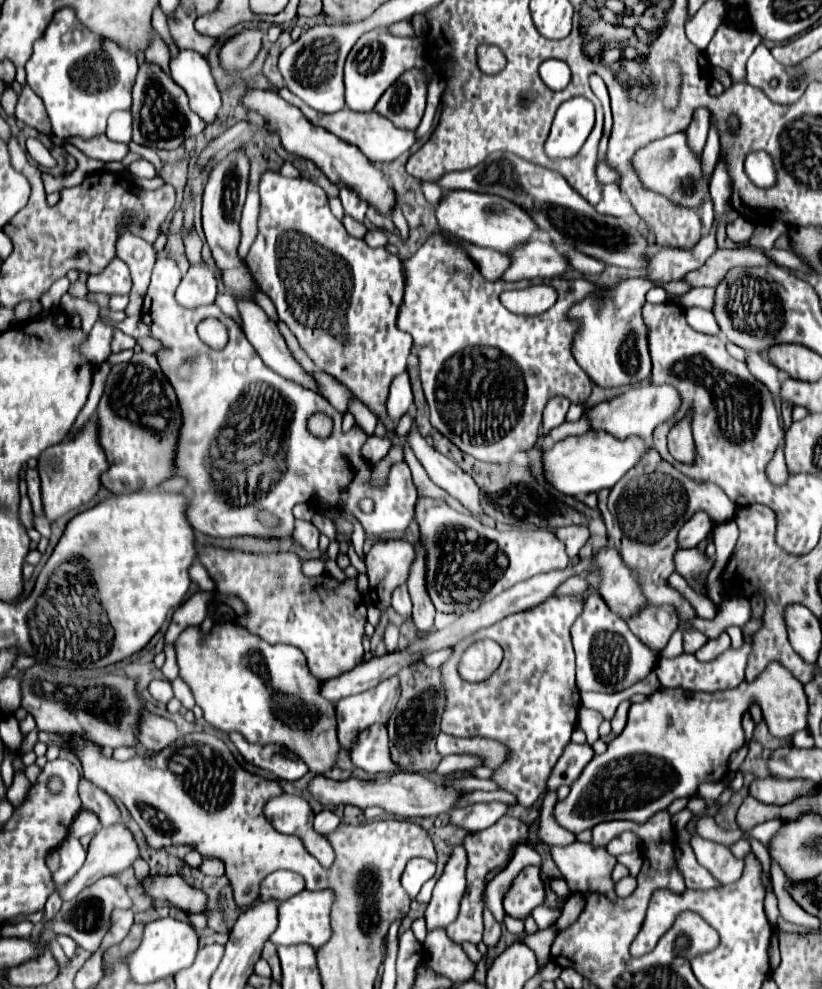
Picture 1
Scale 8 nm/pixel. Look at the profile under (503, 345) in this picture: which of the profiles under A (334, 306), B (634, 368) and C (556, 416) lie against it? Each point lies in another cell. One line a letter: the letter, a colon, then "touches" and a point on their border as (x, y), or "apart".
A: touches (400, 307)
B: touches (574, 333)
C: touches (545, 406)

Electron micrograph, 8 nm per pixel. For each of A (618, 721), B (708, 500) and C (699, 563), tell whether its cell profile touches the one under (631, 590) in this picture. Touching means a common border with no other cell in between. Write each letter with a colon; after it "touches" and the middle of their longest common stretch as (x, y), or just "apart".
A: apart
B: touches (632, 570)
C: apart

